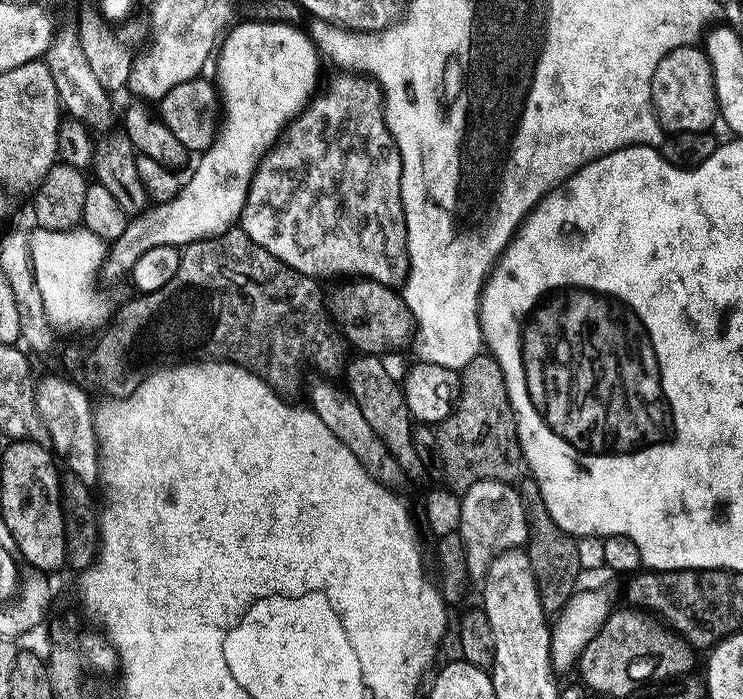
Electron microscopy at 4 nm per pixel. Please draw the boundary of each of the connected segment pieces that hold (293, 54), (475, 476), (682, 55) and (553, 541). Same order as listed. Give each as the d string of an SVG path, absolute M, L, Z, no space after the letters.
M248 23L252 24L233 27L219 41L214 84L222 105L222 123L211 146L202 153L208 161L237 171L246 180L255 176L261 161L276 147L288 125L308 107L317 91L316 79L322 63L316 43L300 26Z
M490 354L474 357L460 372L460 394L452 413L435 429L436 448L440 451L440 468L451 491L462 494L479 480L502 480L512 482L521 475L522 457L519 447L514 446L516 421L512 419L512 407L506 394L506 382L498 362Z
M700 46L675 48L658 62L652 79L652 107L665 133L707 132L715 129L720 103L716 100L716 79L707 51Z
M531 478L524 479L519 481L518 491L528 523L526 551L530 558L530 566L534 570L538 598L542 602L545 614L559 614L578 592L576 583L580 580L580 548L576 544L579 543L577 537L562 531L558 522L550 518L550 510L546 510L546 502L538 490L538 482Z

